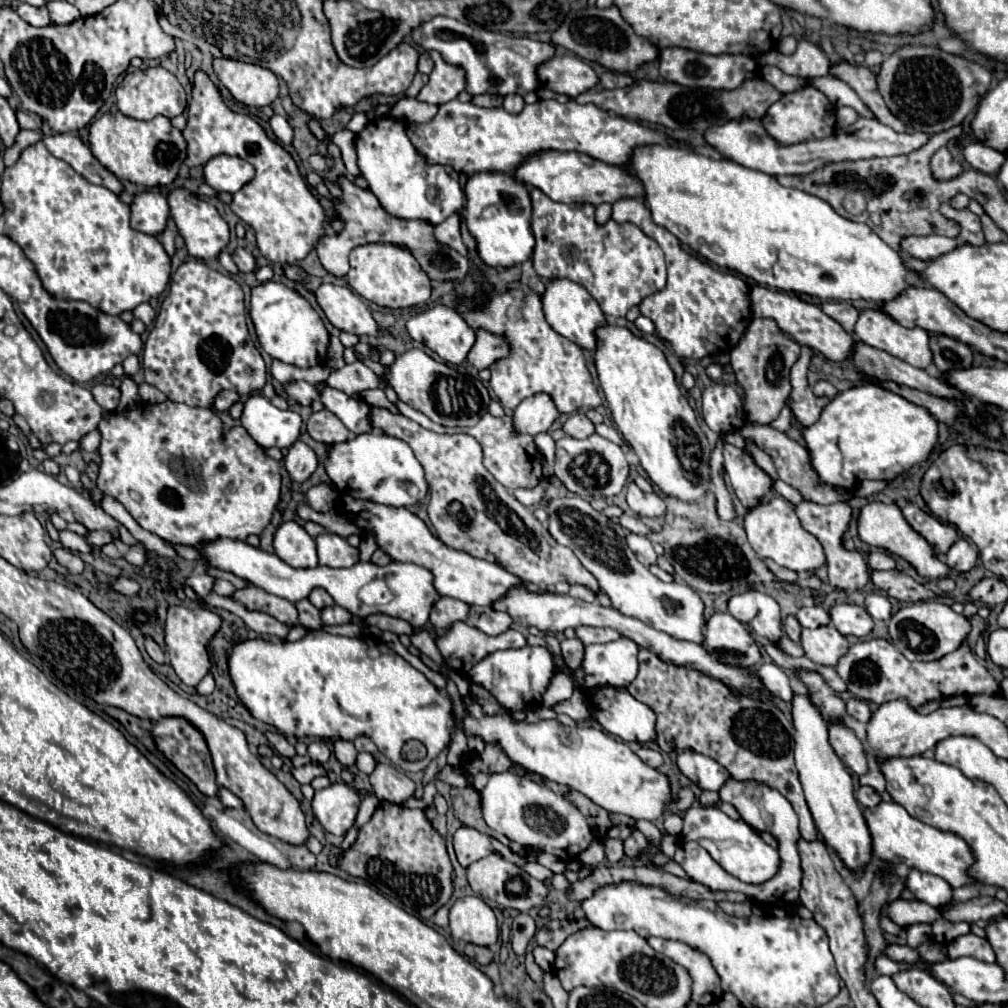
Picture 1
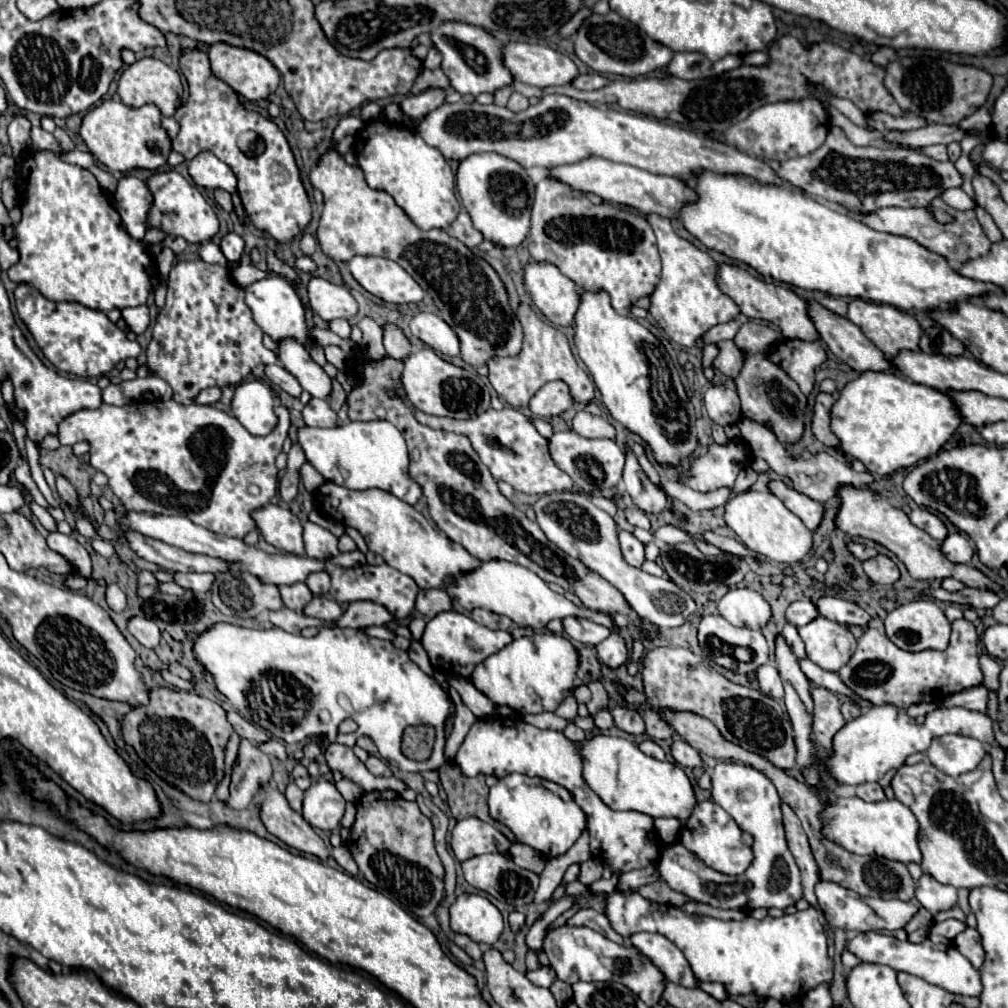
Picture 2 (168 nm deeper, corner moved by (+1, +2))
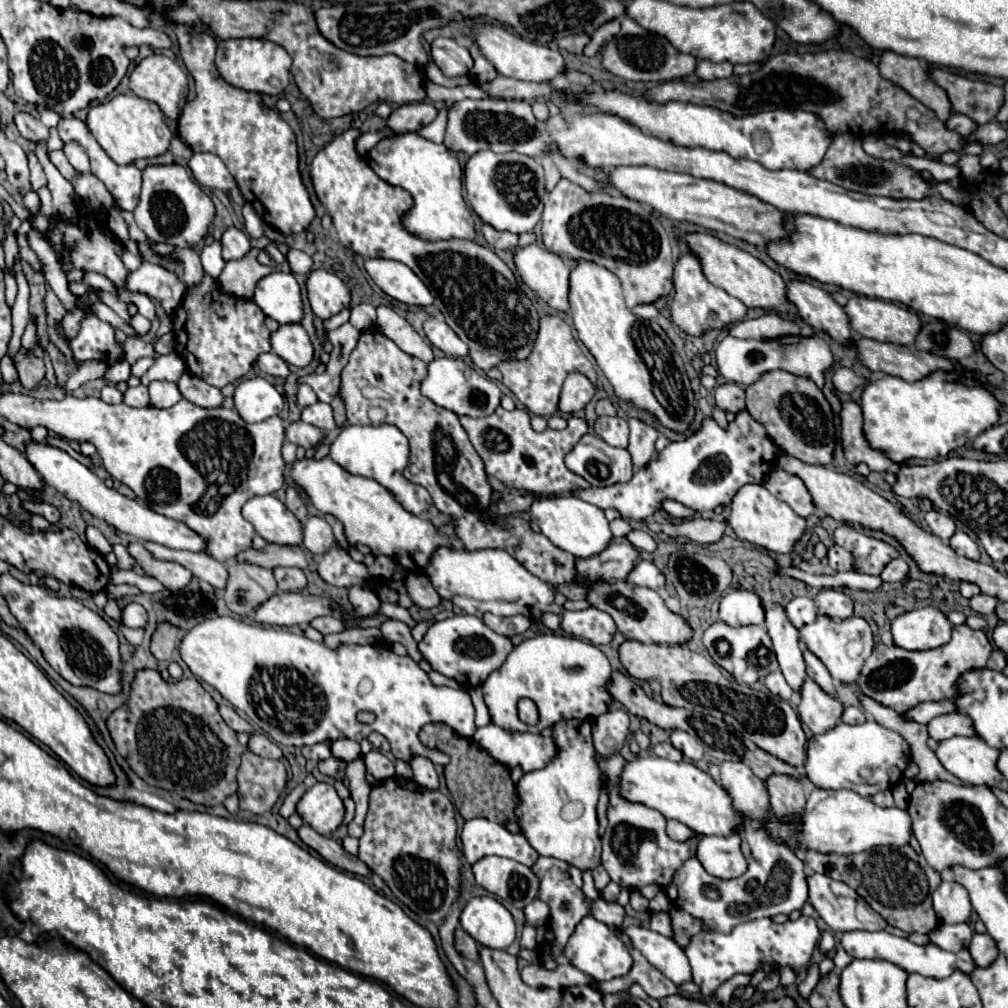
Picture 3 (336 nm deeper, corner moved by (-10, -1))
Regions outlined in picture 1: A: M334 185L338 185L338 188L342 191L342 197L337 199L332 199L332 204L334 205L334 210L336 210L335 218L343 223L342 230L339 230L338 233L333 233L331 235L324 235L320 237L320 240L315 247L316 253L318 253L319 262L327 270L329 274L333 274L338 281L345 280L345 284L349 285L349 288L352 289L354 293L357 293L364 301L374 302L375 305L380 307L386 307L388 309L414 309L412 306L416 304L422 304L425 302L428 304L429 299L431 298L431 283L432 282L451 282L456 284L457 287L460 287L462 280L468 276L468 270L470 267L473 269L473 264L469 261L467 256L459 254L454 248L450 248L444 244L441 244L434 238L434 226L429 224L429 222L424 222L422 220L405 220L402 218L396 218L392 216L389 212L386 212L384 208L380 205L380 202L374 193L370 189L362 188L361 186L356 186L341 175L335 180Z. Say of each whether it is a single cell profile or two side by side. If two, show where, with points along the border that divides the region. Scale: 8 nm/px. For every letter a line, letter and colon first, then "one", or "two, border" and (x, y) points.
A: two, border (344, 279), (348, 270), (348, 254), (354, 247), (385, 242), (402, 245), (432, 281)

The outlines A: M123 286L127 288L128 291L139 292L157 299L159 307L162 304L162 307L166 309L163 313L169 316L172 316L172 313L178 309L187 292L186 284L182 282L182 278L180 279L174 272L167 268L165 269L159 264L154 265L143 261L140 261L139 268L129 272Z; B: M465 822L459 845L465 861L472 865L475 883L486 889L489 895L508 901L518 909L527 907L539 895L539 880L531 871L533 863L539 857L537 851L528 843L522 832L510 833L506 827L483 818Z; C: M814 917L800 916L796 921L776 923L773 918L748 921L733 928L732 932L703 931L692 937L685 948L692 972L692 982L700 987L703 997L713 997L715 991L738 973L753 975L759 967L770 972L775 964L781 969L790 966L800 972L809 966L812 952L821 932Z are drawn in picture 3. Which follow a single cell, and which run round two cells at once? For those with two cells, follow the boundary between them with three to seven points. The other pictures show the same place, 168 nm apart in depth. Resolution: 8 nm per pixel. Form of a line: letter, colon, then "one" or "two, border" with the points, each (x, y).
A: one
B: two, border (472, 865), (479, 858), (495, 854), (513, 858), (530, 868)
C: one

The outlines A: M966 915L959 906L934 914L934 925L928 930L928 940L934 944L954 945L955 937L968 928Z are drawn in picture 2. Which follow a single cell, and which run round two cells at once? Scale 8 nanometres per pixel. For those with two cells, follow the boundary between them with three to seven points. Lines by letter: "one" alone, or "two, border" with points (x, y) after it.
A: two, border (935, 923), (947, 918), (956, 918), (964, 923)

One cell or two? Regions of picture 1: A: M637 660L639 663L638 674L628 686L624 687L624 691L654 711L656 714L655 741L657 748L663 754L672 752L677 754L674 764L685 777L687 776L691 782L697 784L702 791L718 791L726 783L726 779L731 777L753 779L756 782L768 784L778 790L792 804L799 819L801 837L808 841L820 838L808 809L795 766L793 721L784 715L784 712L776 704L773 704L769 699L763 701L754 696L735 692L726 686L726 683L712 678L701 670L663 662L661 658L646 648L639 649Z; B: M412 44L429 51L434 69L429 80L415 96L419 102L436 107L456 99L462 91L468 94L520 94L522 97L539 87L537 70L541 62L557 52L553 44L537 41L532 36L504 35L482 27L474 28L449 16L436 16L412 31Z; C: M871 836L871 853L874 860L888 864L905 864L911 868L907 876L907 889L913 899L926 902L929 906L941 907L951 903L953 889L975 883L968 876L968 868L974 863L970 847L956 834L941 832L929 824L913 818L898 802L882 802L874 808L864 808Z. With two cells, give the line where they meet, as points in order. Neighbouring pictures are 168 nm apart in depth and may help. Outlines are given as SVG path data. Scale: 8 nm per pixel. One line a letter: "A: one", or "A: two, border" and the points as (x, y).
A: two, border (676, 753), (686, 748), (704, 753), (712, 757), (730, 777)
B: two, border (429, 51), (435, 50), (447, 63), (457, 65), (462, 70), (465, 89)
C: two, border (911, 869), (919, 869), (926, 873), (938, 875), (953, 888)

